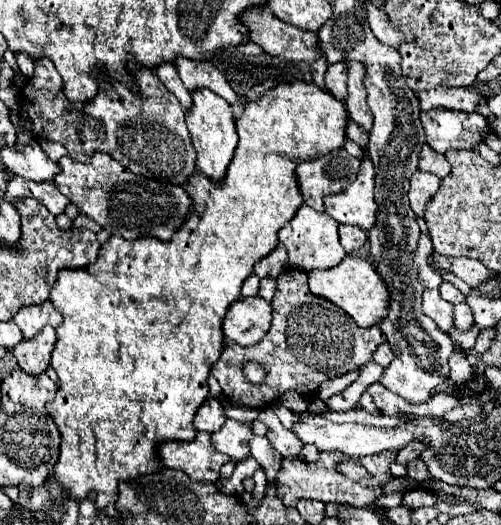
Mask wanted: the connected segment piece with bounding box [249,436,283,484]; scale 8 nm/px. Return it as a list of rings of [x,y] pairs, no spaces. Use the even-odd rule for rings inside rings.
[[[253,436],[249,440],[249,448],[251,448],[251,456],[261,464],[261,468],[267,474],[269,484],[275,484],[277,480],[277,472],[281,470],[281,460],[283,456],[271,446],[271,442],[265,436]]]

